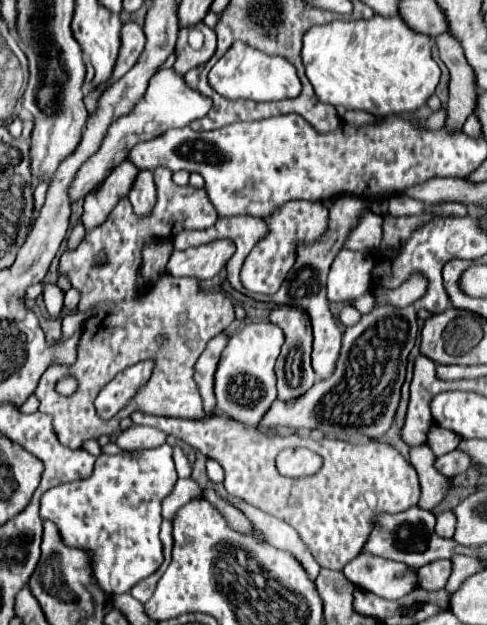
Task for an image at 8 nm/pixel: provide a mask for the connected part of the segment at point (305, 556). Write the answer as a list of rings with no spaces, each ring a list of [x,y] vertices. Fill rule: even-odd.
[[[227,496],[223,499],[239,509],[251,523],[255,523],[255,527],[261,529],[261,531],[267,535],[267,541],[269,541],[273,547],[291,553],[299,563],[303,563],[301,567],[307,571],[307,575],[311,575],[309,579],[315,582],[317,575],[319,575],[319,565],[317,565],[317,561],[313,561],[313,557],[311,557],[309,549],[303,545],[303,541],[299,541],[297,531],[293,531],[293,529],[291,529],[289,525],[285,525],[283,521],[279,521],[279,519],[275,519],[275,517],[263,513],[260,509],[249,505],[238,497]]]

